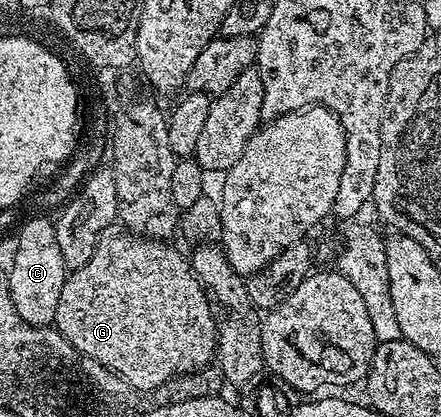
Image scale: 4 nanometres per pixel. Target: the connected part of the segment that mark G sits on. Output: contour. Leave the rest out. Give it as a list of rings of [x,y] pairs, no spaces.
[[[110,231],[102,236],[95,246],[95,254],[91,254],[91,258],[87,258],[87,266],[74,268],[66,275],[63,282],[63,294],[59,294],[59,310],[55,310],[53,324],[57,331],[63,334],[63,338],[67,338],[67,342],[71,342],[71,346],[75,346],[75,350],[79,350],[82,356],[85,358],[95,358],[95,362],[107,366],[115,374],[122,376],[138,393],[153,392],[156,388],[163,387],[172,376],[181,376],[184,372],[193,372],[196,368],[205,368],[208,364],[211,364],[217,347],[215,308],[211,303],[211,297],[205,285],[193,273],[186,253],[184,256],[179,249],[172,248],[172,243],[164,240],[151,240],[147,236],[138,236],[136,232],[120,231]]]

